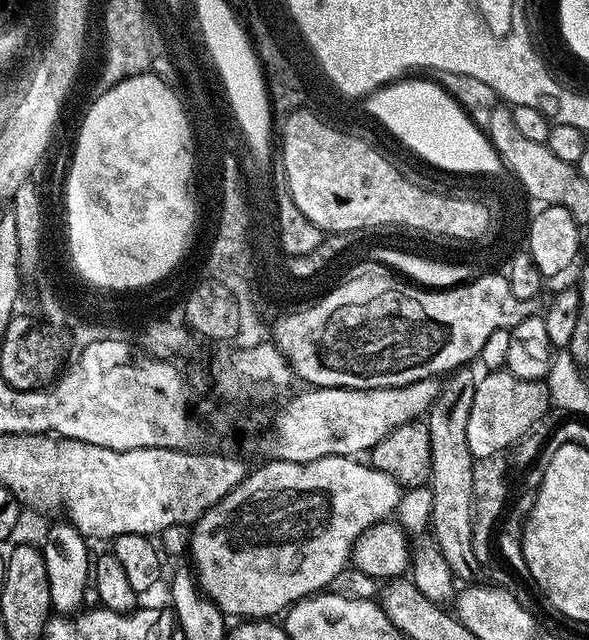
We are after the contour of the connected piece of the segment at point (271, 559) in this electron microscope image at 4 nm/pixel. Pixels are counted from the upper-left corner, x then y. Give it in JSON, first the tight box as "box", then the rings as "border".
{"box":[189,488,401,620],"border":[[[351,488],[345,490],[345,494],[335,496],[329,490],[251,490],[251,496],[247,502],[241,502],[237,506],[237,510],[233,512],[231,518],[221,518],[213,530],[209,532],[201,532],[203,526],[207,526],[207,519],[209,518],[208,512],[203,513],[198,520],[195,521],[193,527],[190,529],[190,543],[189,543],[189,557],[193,563],[199,566],[199,571],[194,571],[196,581],[199,581],[201,591],[207,599],[212,600],[220,610],[223,612],[224,617],[231,618],[231,616],[239,616],[235,618],[246,618],[249,620],[266,620],[268,618],[275,618],[279,615],[286,613],[287,609],[292,604],[296,604],[298,600],[302,600],[305,596],[316,595],[326,589],[332,582],[333,578],[342,572],[343,568],[348,567],[351,555],[351,547],[355,544],[355,540],[368,528],[374,524],[386,521],[387,516],[396,511],[399,507],[399,497],[401,495],[400,488],[391,488],[391,494],[387,494],[387,498],[377,498],[375,494],[367,494],[365,498],[355,498],[355,490]]]}

